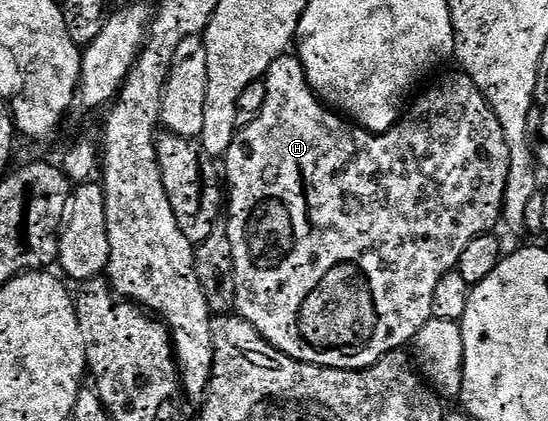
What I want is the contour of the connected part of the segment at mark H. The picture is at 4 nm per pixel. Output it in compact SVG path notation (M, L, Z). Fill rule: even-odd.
M285 53L278 56L270 65L263 82L266 85L266 105L262 105L254 122L237 130L228 154L222 159L222 171L226 176L226 219L228 215L226 230L230 237L236 274L235 314L241 315L246 322L254 325L256 331L267 343L273 343L282 353L298 361L343 371L361 371L374 365L386 353L399 351L411 344L418 329L422 329L422 325L426 325L426 321L432 318L432 298L434 289L438 287L438 281L442 281L446 273L459 268L460 257L466 245L470 245L470 241L474 241L480 235L495 232L497 230L495 227L501 226L504 194L510 173L510 149L504 130L498 117L492 111L492 107L488 104L488 100L476 88L476 82L460 69L456 69L453 75L442 76L433 87L425 86L411 100L400 122L388 131L383 131L381 135L373 135L372 132L365 131L363 127L357 127L355 123L329 109L317 99L312 88L308 86L308 78L304 76L304 67L295 54ZM340 267L356 269L352 275L344 275L346 281L352 283L354 287L352 293L344 295L338 291L332 297L332 303L308 303L304 309L306 313L304 319L308 317L310 319L304 325L310 333L306 335L304 331L304 335L300 335L300 341L298 341L298 313L302 309L302 303L314 289L322 287L322 283L326 281L330 273L334 273Z

